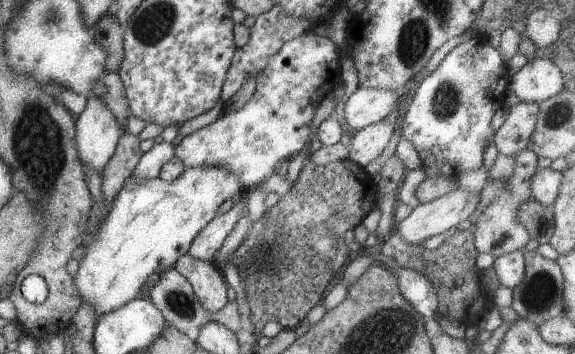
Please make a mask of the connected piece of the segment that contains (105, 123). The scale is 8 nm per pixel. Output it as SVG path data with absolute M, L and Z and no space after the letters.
M88 95L86 107L75 117L75 149L80 163L102 176L102 169L112 157L120 135L122 129L118 127L111 111L104 107L104 103L98 97Z

